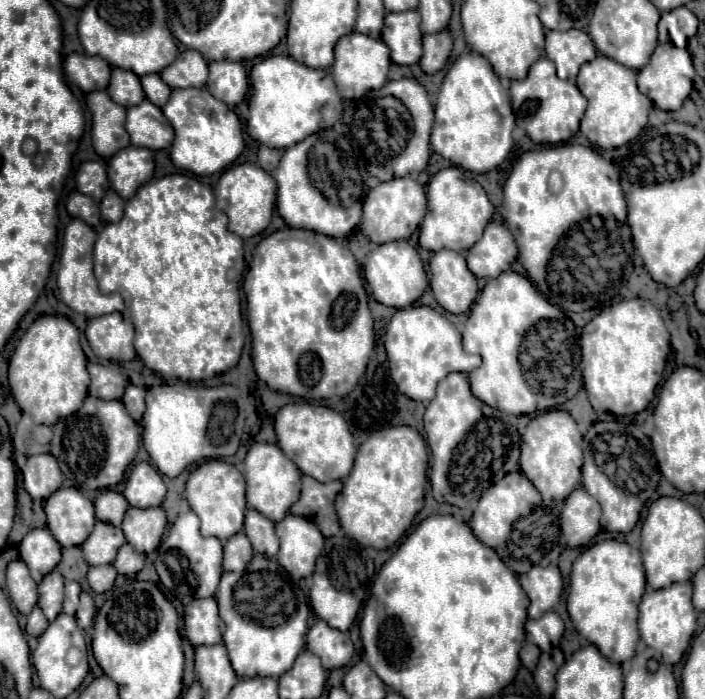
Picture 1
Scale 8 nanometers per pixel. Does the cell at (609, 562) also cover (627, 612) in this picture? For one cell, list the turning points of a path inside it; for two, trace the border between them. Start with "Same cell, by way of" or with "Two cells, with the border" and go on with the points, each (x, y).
Same cell, by way of (630, 586)

